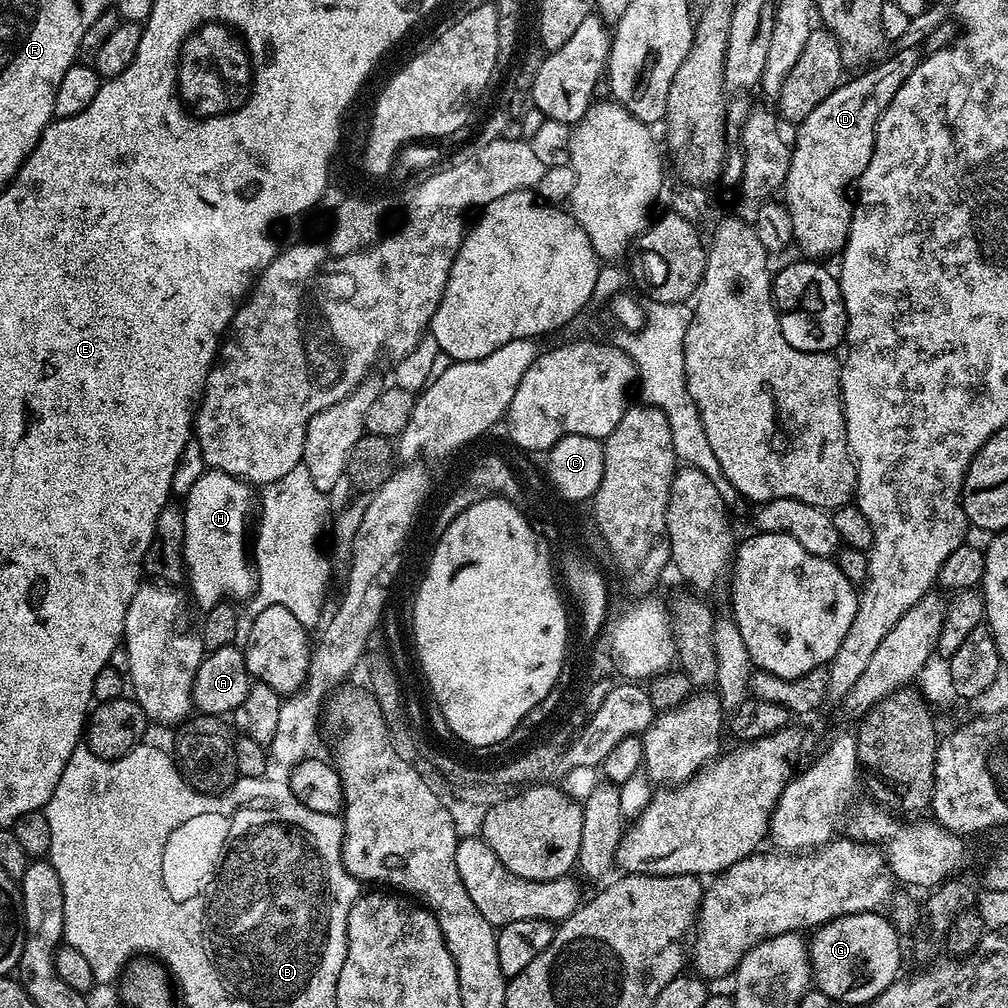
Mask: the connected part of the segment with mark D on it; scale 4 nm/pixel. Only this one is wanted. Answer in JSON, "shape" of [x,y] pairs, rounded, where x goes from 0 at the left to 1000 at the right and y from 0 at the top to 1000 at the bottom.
{"shape":[[[895,48],[886,51],[886,56],[878,55],[870,67],[865,67],[855,75],[849,75],[846,79],[838,78],[822,95],[815,97],[808,109],[799,119],[793,120],[790,131],[790,144],[786,147],[786,160],[781,160],[780,174],[776,179],[776,201],[782,207],[784,220],[788,220],[788,232],[786,233],[789,245],[795,246],[802,256],[815,256],[813,254],[825,254],[836,251],[837,242],[841,238],[841,225],[845,219],[845,203],[843,188],[852,180],[853,174],[859,169],[859,165],[865,156],[867,149],[867,137],[869,126],[887,93],[907,73],[915,59],[913,48]]]}

